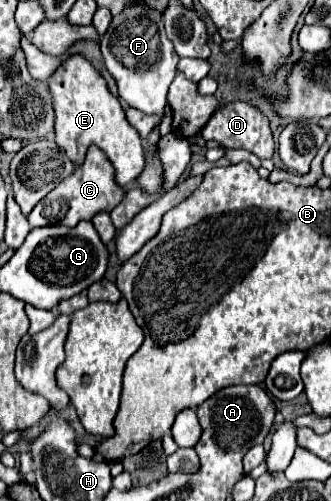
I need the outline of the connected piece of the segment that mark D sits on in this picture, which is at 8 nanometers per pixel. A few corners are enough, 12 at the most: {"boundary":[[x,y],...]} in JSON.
{"boundary":[[245,101],[223,103],[203,139],[247,149],[275,151],[267,115]]}

